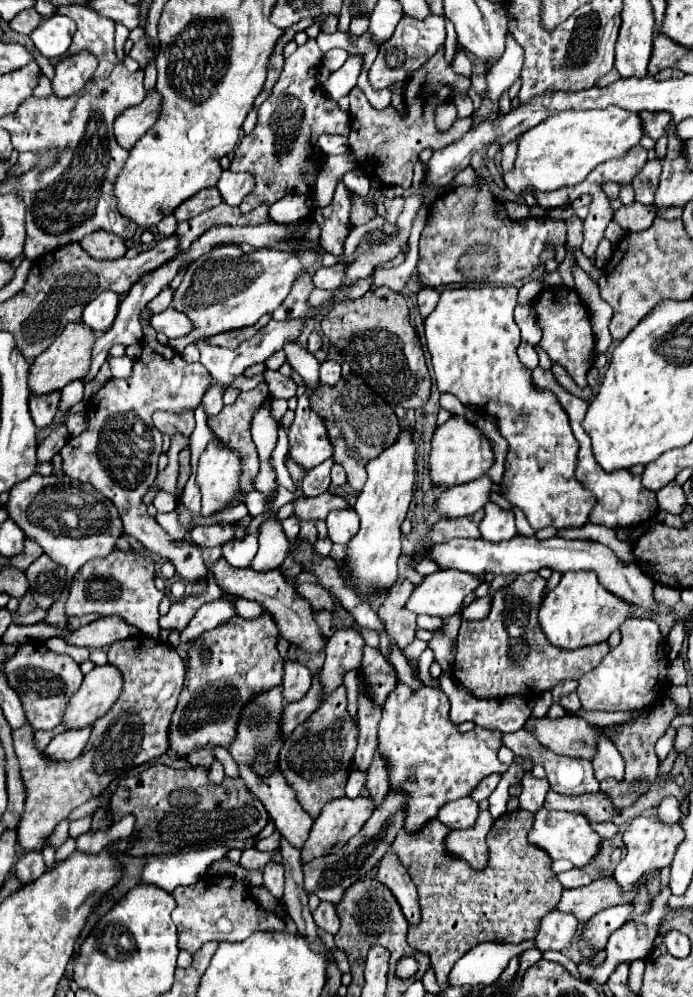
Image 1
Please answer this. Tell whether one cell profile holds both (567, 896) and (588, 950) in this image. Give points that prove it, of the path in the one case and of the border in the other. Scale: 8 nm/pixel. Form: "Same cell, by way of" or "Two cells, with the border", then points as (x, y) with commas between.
Two cells, with the border (583, 926), (587, 924), (587, 922), (589, 922), (589, 920), (592, 917), (594, 917), (594, 915), (597, 915), (604, 909), (616, 905), (632, 904)

